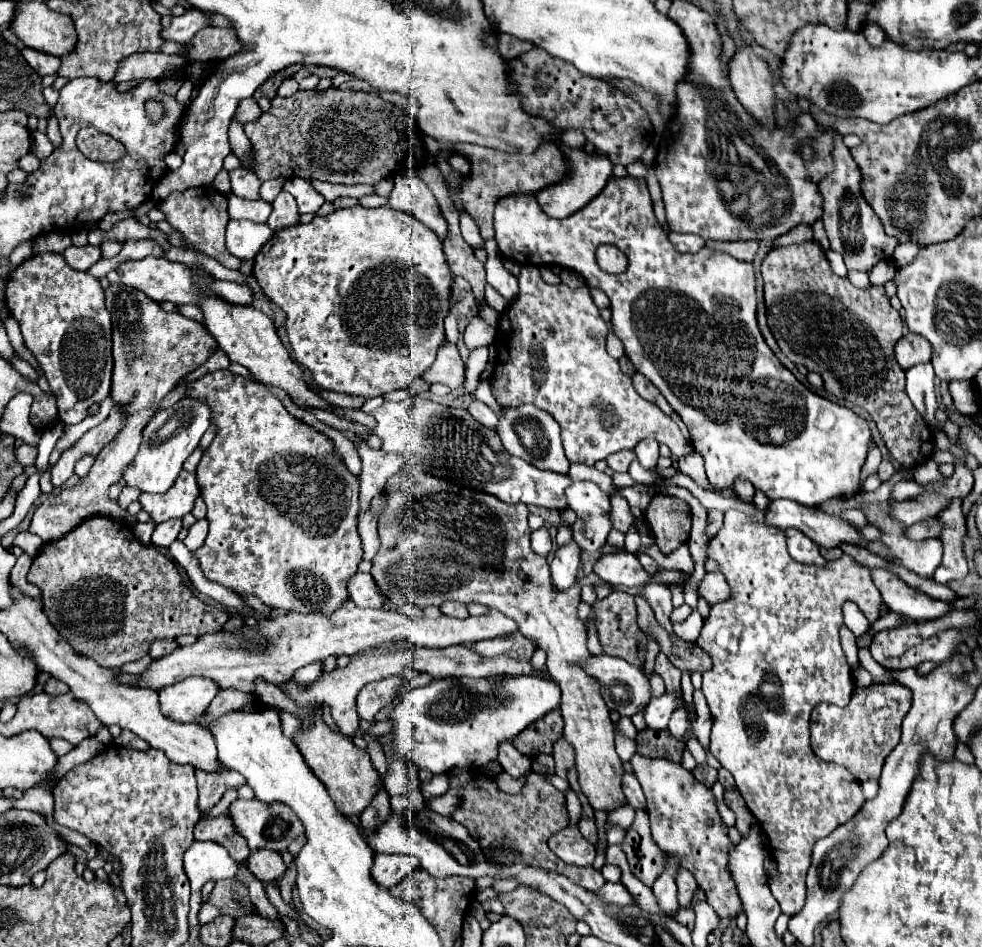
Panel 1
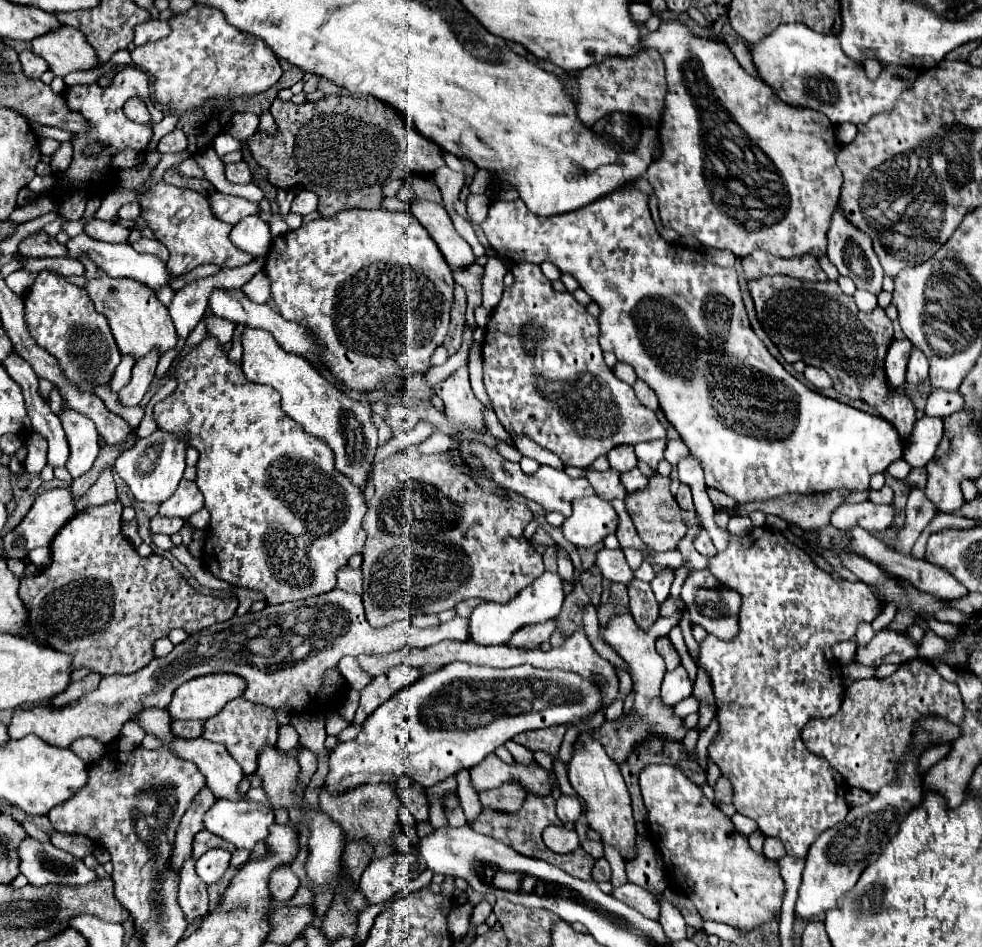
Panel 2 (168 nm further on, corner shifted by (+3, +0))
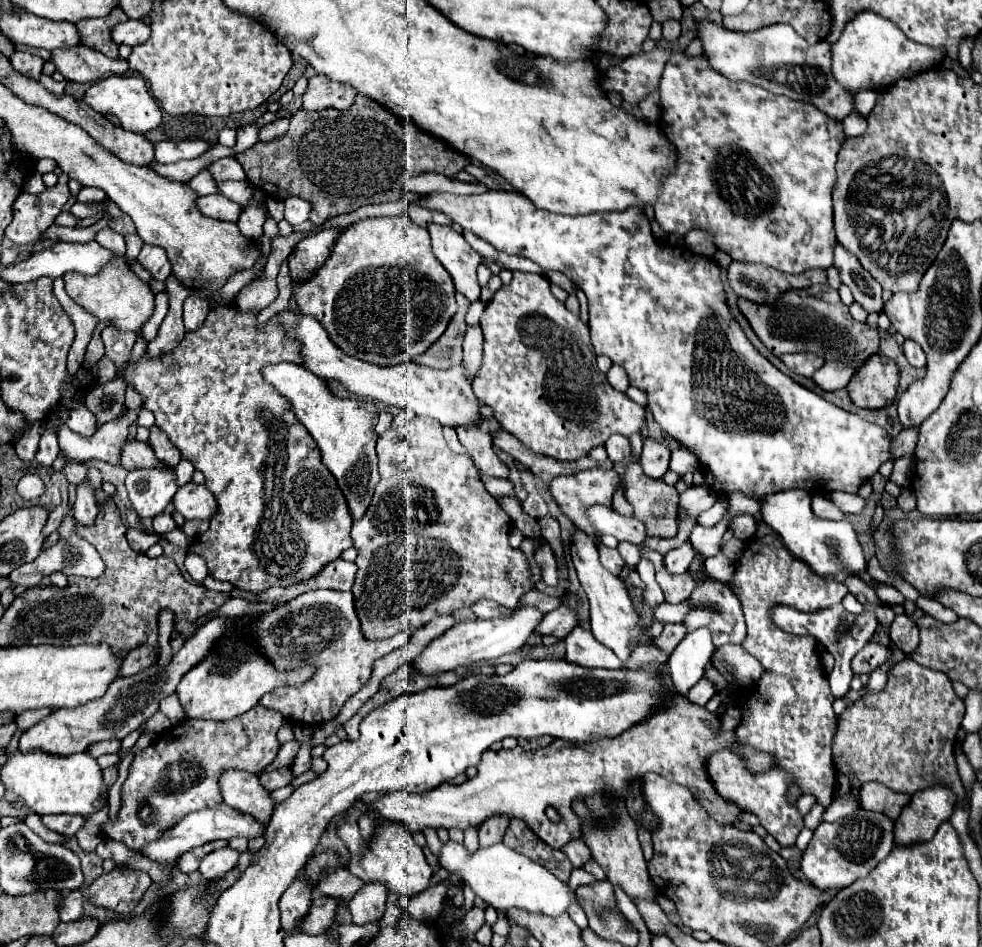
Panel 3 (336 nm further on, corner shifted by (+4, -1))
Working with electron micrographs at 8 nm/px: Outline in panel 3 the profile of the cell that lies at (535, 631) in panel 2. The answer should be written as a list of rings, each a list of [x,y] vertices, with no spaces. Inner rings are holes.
[[[559,606],[543,616],[541,624],[537,626],[537,634],[541,634],[541,636],[553,634],[563,640],[577,624],[579,624],[577,610],[571,610],[569,606]]]

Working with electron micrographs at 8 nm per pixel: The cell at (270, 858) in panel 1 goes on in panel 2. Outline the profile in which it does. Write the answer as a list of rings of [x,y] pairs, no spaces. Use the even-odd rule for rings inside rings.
[[[286,865],[286,867],[276,867],[276,869],[270,873],[270,895],[272,895],[274,899],[280,899],[280,901],[290,899],[290,897],[296,893],[298,885],[300,885],[300,881],[298,881],[298,877],[290,871],[290,865]]]

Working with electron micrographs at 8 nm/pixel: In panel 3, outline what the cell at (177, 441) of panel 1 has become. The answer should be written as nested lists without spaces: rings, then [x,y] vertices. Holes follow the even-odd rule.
[[[151,468],[151,470],[131,470],[127,474],[125,486],[129,490],[129,500],[139,518],[155,518],[161,514],[177,492],[173,468]]]

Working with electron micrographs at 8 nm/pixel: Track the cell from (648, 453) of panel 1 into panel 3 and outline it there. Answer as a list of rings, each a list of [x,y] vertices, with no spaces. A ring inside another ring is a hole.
[[[651,438],[643,440],[643,452],[641,452],[639,464],[643,466],[643,472],[647,476],[663,478],[663,474],[669,470],[669,458],[671,458],[671,452],[667,446]]]

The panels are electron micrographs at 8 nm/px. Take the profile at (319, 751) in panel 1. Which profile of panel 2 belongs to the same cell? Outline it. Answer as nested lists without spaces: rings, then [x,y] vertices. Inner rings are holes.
[[[364,783],[362,787],[354,787],[354,791],[344,791],[342,795],[330,795],[326,791],[324,785],[318,787],[318,799],[320,799],[320,807],[336,821],[342,825],[348,841],[350,839],[362,839],[368,837],[374,843],[374,855],[376,857],[384,857],[394,853],[396,849],[392,847],[392,833],[398,829],[400,825],[400,799],[398,795],[392,791],[392,787],[388,783]]]

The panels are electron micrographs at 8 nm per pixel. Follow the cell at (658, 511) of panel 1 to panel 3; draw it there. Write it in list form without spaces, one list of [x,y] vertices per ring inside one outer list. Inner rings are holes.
[[[631,462],[623,474],[623,494],[627,502],[635,508],[635,518],[639,518],[649,536],[659,536],[659,538],[673,538],[677,534],[677,504],[679,504],[679,494],[675,488],[667,486],[663,480],[653,480],[643,474],[643,468],[639,462]]]

